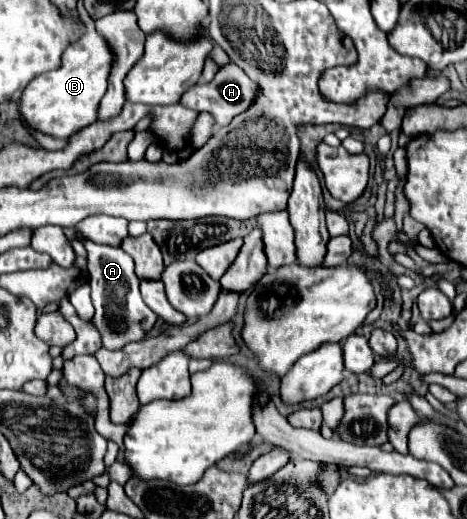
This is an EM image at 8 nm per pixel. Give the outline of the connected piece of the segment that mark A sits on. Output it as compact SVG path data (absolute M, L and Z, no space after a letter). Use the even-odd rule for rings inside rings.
M75 231L77 239L87 249L89 259L89 275L91 275L91 297L95 305L95 317L93 323L101 333L101 343L109 351L119 351L119 347L125 347L131 341L143 341L145 335L155 327L157 315L143 303L139 295L139 279L133 271L133 259L117 247L99 245ZM101 295L101 297L99 297ZM139 297L139 299L135 299ZM133 303L133 305L131 305Z

